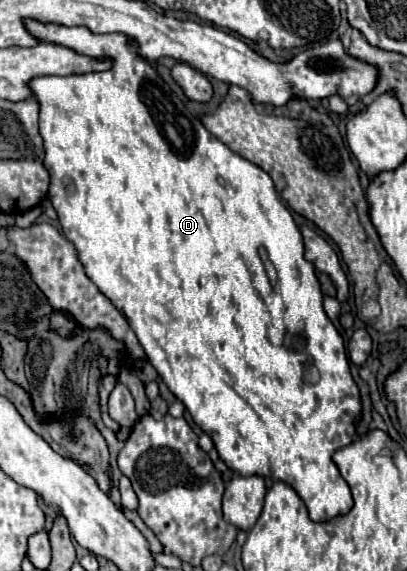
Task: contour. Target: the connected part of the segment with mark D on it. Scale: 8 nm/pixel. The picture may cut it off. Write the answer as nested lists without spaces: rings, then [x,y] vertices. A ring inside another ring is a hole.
[[[31,19],[25,21],[31,35],[35,35],[41,41],[65,45],[81,55],[91,57],[111,57],[113,67],[103,73],[85,73],[85,75],[67,75],[67,77],[37,77],[31,81],[31,89],[37,95],[37,101],[41,105],[39,115],[39,131],[45,145],[45,169],[51,175],[51,187],[49,187],[49,199],[59,215],[59,223],[63,227],[65,237],[77,247],[79,259],[85,265],[85,273],[89,279],[99,287],[99,291],[111,299],[111,303],[125,315],[131,329],[135,331],[141,347],[147,353],[149,363],[155,367],[163,383],[169,387],[169,391],[187,407],[191,413],[195,425],[199,425],[211,439],[219,453],[219,459],[233,471],[237,471],[243,477],[259,475],[267,477],[271,481],[283,481],[289,487],[295,489],[295,493],[305,503],[311,521],[323,523],[331,521],[339,515],[347,515],[353,507],[353,497],[347,481],[341,477],[333,453],[341,447],[351,445],[357,439],[355,431],[355,419],[361,417],[361,395],[359,387],[351,377],[349,359],[345,351],[343,337],[335,329],[335,325],[329,321],[329,317],[323,311],[323,293],[319,289],[319,281],[313,269],[313,263],[309,263],[303,257],[303,237],[297,229],[289,209],[281,203],[275,185],[271,177],[255,163],[243,159],[241,155],[233,153],[229,147],[225,147],[217,137],[213,137],[199,119],[195,119],[183,105],[183,101],[177,97],[175,91],[169,89],[169,85],[157,75],[157,71],[129,47],[129,39],[123,35],[93,35],[91,31],[85,31],[85,27],[57,27],[57,25],[45,25],[45,23],[33,23]],[[69,177],[75,183],[75,193],[67,195],[63,189],[63,179]],[[259,249],[267,251],[269,261],[277,269],[277,285],[273,287],[269,283],[269,277],[265,273],[265,265],[261,261]],[[285,333],[291,335],[303,335],[305,349],[293,351],[285,345]]]

